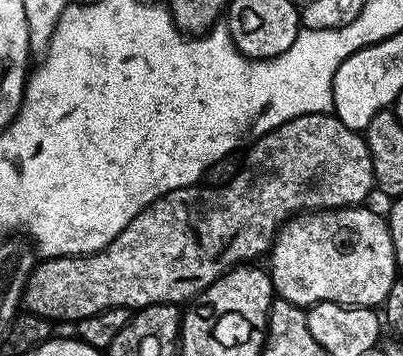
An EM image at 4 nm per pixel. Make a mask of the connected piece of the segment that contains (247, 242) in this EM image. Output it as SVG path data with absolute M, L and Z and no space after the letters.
M326 113L324 115L304 115L295 117L275 129L271 129L266 135L259 136L258 139L252 140L248 144L249 152L245 155L245 160L241 163L241 172L234 177L230 183L225 183L222 187L205 187L206 185L194 185L175 189L163 197L159 197L154 203L148 203L141 212L103 249L92 251L89 255L60 255L58 259L42 258L34 266L29 275L29 280L25 286L23 296L23 307L28 314L38 315L50 321L57 319L70 319L76 321L83 317L91 317L95 313L103 313L103 309L112 307L128 307L130 309L140 309L150 307L156 303L175 303L178 305L188 304L196 300L202 291L206 291L220 275L225 274L231 267L248 264L250 261L257 259L266 254L272 248L273 241L277 237L277 232L281 226L292 219L294 215L302 213L312 213L314 211L336 211L338 207L356 207L366 202L372 191L375 191L373 182L373 154L369 152L369 147L365 144L365 136L360 131L347 129L343 121L337 118L336 114Z

